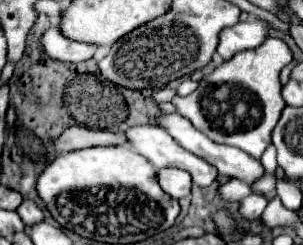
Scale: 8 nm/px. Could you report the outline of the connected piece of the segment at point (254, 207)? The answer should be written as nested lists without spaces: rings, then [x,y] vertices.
[[[253,192],[241,201],[239,213],[244,219],[252,221],[253,218],[258,219],[262,215],[267,204],[265,197]]]

